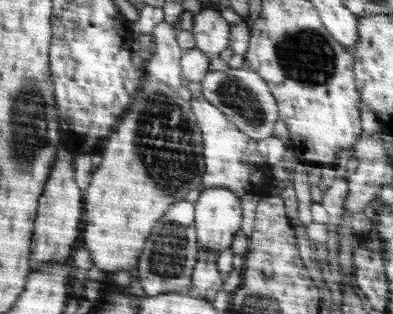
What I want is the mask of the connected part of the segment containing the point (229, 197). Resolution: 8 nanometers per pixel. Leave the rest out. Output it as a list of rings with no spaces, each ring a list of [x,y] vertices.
[[[227,187],[205,188],[196,205],[196,231],[201,251],[211,251],[219,257],[221,251],[230,249],[241,223],[239,195]]]

